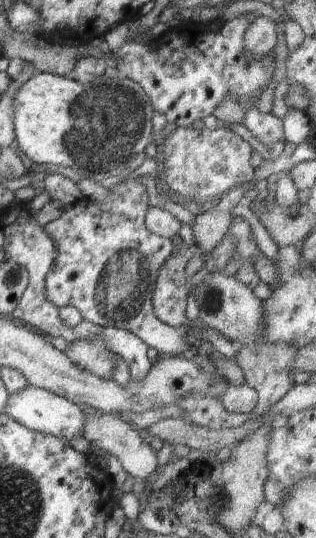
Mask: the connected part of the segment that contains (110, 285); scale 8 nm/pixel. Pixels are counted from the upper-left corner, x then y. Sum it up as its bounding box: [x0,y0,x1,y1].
[44,176,217,381]

